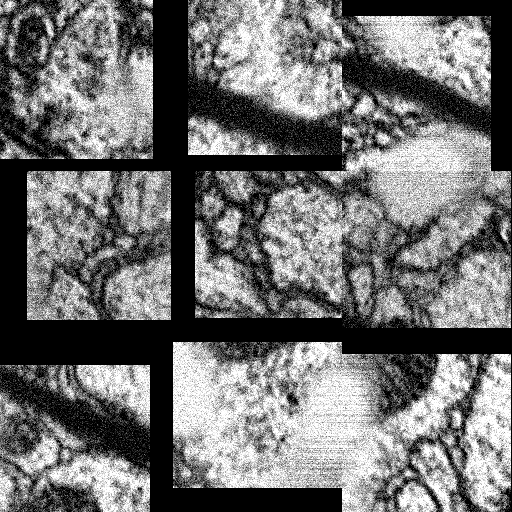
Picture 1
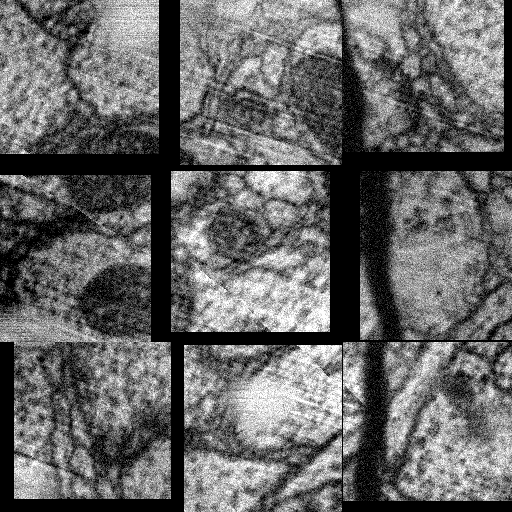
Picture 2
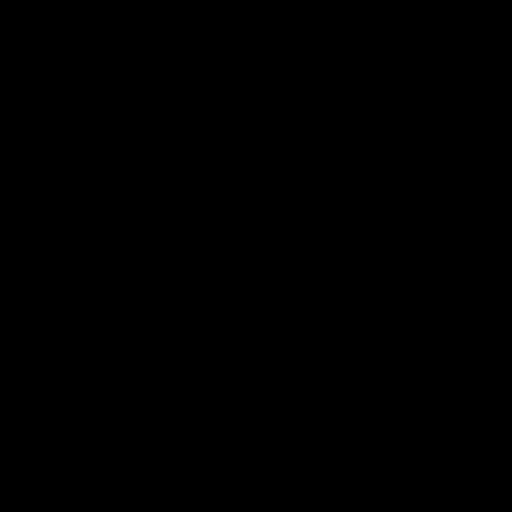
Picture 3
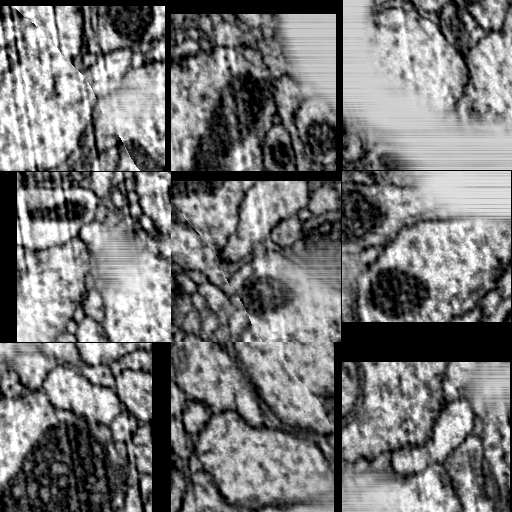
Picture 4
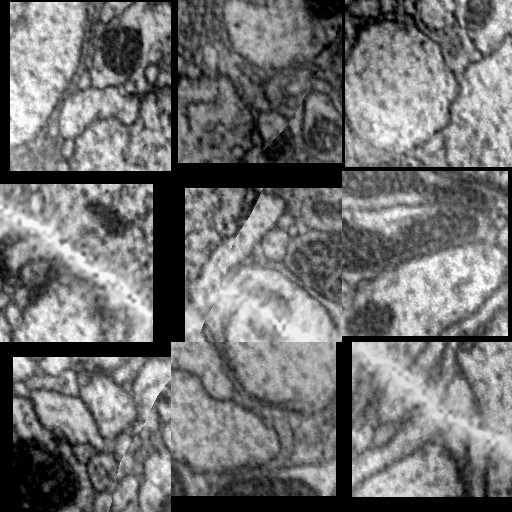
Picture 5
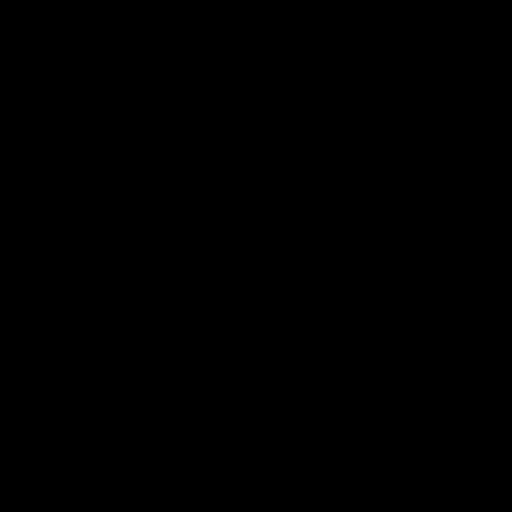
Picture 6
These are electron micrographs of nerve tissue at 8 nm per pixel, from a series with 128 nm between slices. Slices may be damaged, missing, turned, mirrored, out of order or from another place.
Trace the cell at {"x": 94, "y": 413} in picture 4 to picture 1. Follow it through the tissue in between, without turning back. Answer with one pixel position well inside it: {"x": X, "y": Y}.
{"x": 416, "y": 506}

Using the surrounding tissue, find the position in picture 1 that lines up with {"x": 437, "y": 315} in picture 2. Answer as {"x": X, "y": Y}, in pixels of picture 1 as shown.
{"x": 500, "y": 497}

